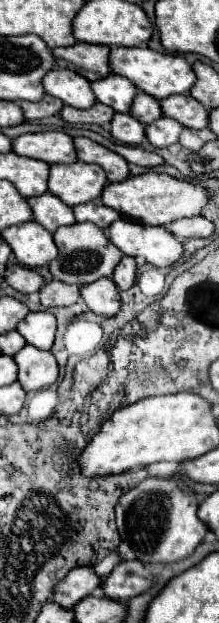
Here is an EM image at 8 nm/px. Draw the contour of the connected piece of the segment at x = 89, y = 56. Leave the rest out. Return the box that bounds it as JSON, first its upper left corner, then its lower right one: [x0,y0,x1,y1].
[55,43,111,82]

